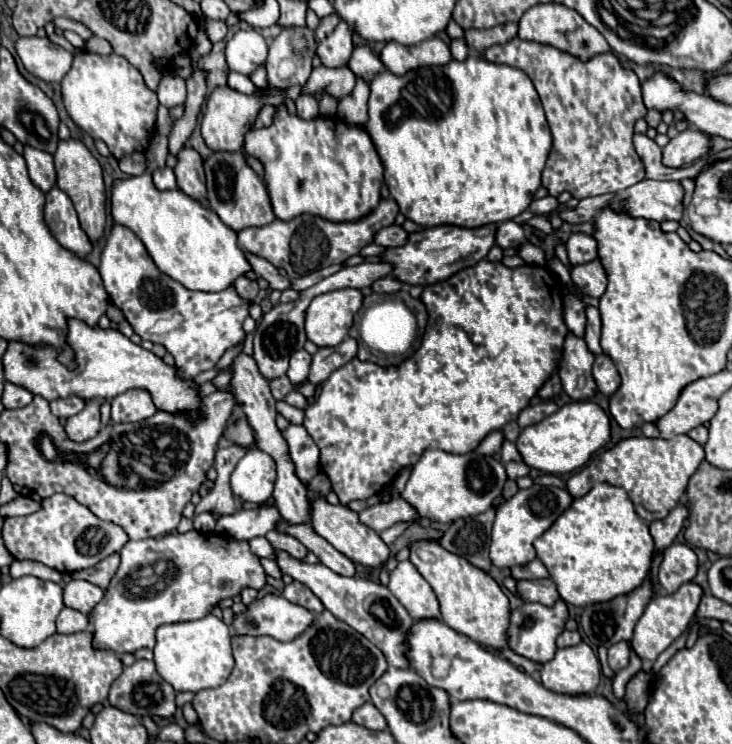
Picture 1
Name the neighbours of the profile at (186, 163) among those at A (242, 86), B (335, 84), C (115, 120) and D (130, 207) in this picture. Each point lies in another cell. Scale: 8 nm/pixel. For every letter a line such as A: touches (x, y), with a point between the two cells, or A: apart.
A: apart
B: apart
C: apart
D: touches (190, 195)

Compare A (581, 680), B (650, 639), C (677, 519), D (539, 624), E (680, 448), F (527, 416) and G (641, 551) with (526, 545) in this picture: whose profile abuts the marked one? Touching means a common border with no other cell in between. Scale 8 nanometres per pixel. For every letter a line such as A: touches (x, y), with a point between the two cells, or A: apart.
A: apart
B: apart
C: apart
D: apart
E: touches (569, 493)
F: apart
G: touches (550, 527)

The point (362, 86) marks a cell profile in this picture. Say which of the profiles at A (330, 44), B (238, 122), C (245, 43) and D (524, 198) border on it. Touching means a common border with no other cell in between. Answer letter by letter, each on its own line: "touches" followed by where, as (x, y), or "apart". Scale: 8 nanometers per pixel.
A: apart
B: apart
C: apart
D: touches (367, 102)

